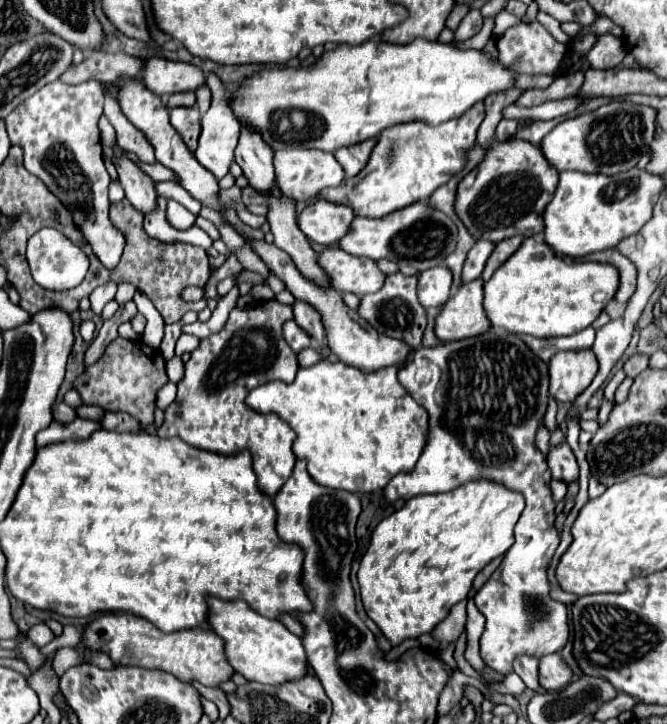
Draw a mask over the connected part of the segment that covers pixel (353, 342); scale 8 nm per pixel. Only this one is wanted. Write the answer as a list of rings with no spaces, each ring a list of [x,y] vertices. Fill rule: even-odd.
[[[263,240],[251,242],[251,246],[261,256],[261,260],[275,272],[275,276],[285,282],[285,286],[291,290],[291,294],[295,298],[301,298],[301,300],[313,304],[321,312],[327,346],[329,346],[331,352],[335,352],[335,356],[341,362],[345,362],[345,364],[349,364],[349,366],[353,366],[353,368],[357,368],[365,374],[377,372],[377,370],[383,370],[383,368],[389,368],[389,366],[395,366],[395,364],[405,364],[405,360],[413,352],[411,346],[405,346],[405,342],[401,342],[397,338],[377,334],[377,330],[373,330],[355,310],[351,310],[343,304],[341,294],[337,294],[337,290],[323,290],[323,288],[317,288],[313,282],[305,280],[301,276],[301,272],[293,266],[291,258],[283,250],[279,250],[277,246],[265,244]]]

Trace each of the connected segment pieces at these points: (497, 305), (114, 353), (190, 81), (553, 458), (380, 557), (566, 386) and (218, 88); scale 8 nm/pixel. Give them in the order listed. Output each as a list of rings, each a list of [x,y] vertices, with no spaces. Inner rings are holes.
[[[525,238],[519,250],[509,256],[493,274],[491,280],[483,284],[483,308],[493,328],[503,328],[513,334],[529,334],[537,338],[553,338],[553,336],[569,336],[587,326],[599,316],[605,304],[613,298],[619,286],[619,274],[609,264],[599,262],[571,262],[567,264],[551,248],[535,238]]]
[[[117,338],[111,342],[103,358],[93,366],[85,368],[83,376],[75,380],[75,390],[81,394],[85,404],[101,406],[103,410],[109,410],[109,412],[115,412],[115,410],[127,412],[135,416],[139,422],[143,422],[145,426],[149,426],[153,424],[153,414],[157,408],[155,406],[157,392],[169,382],[165,370],[167,370],[165,358],[159,350],[147,346],[141,340],[133,342],[133,340]],[[113,360],[115,360],[115,368],[113,368]]]
[[[147,58],[143,78],[145,86],[159,96],[197,90],[205,84],[205,74],[201,68],[191,62],[167,58]]]
[[[561,444],[557,448],[551,448],[551,452],[547,456],[547,464],[549,464],[553,480],[561,480],[565,484],[571,484],[579,478],[579,466],[577,466],[577,460],[575,460],[569,444]]]
[[[491,478],[465,482],[461,488],[441,494],[413,496],[401,510],[377,524],[371,534],[369,548],[361,558],[359,586],[367,616],[381,628],[381,632],[399,644],[405,638],[417,638],[431,632],[463,598],[467,598],[475,576],[497,556],[503,556],[513,544],[513,526],[525,508],[521,492],[509,490]]]
[[[591,348],[557,352],[549,362],[549,394],[561,402],[573,402],[595,378],[597,358]]]
[[[215,72],[207,74],[207,86],[213,94],[213,100],[211,100],[211,108],[201,118],[201,136],[199,136],[199,148],[195,152],[195,158],[215,178],[223,178],[229,170],[229,164],[233,162],[233,152],[235,152],[235,146],[237,146],[241,126],[239,126],[237,118],[233,118],[233,110],[229,110],[229,92],[227,92],[223,80]]]

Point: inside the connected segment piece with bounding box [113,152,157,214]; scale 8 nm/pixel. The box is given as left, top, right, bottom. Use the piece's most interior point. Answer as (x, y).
(139, 190)

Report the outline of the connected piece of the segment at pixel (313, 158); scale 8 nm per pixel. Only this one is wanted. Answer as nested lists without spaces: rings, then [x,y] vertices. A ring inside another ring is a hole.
[[[305,148],[275,152],[275,176],[277,176],[275,180],[277,180],[279,190],[297,202],[307,200],[307,198],[315,198],[321,188],[339,186],[345,178],[341,164],[335,160],[335,156],[331,152],[305,150]]]

